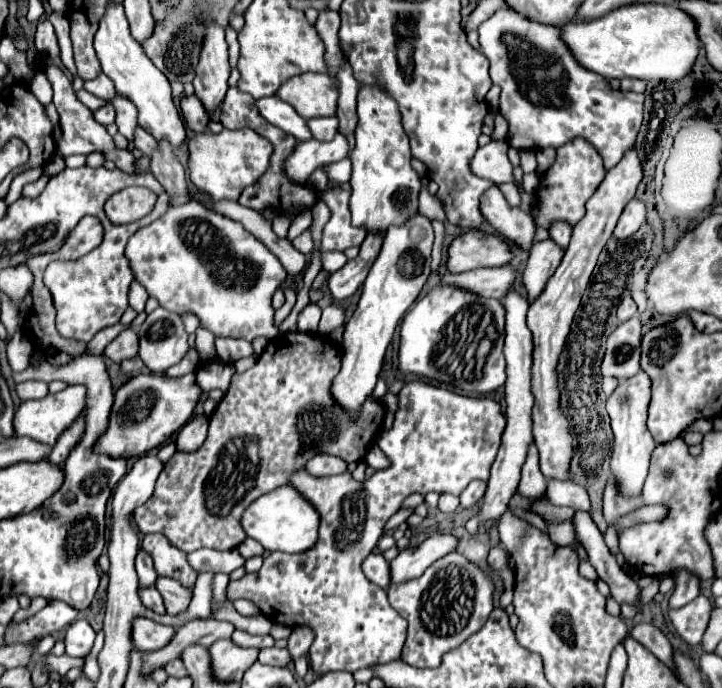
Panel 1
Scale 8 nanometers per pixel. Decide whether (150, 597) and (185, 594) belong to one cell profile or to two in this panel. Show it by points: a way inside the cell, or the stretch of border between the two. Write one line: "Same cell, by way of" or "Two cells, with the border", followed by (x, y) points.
Two cells, with the border (155, 586), (159, 590), (159, 593), (163, 598), (166, 607), (166, 613)

